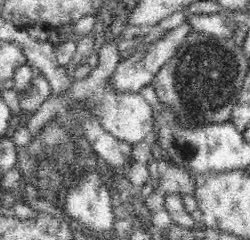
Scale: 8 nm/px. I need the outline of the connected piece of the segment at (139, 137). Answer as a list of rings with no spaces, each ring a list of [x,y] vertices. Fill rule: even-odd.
[[[117,45],[101,46],[98,55],[100,56],[100,61],[87,77],[74,81],[73,84],[71,84],[71,88],[67,88],[65,94],[61,94],[61,96],[51,94],[51,96],[39,106],[37,111],[31,115],[27,121],[27,128],[29,128],[32,137],[37,137],[33,135],[39,135],[41,128],[43,128],[48,121],[51,121],[51,118],[53,118],[58,111],[74,104],[77,100],[90,100],[92,106],[94,106],[94,114],[103,125],[103,128],[111,133],[117,140],[122,140],[133,146],[137,146],[149,132],[153,132],[154,118],[151,106],[141,93],[115,91],[115,89],[111,89],[109,85],[105,84],[107,72],[122,61],[119,56],[119,51],[117,51]]]

